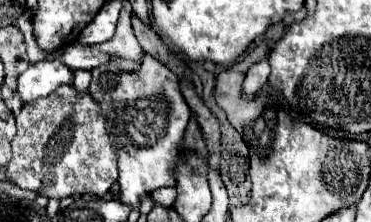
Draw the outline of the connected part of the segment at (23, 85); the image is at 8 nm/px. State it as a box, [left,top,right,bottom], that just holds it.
[18,61,72,103]

